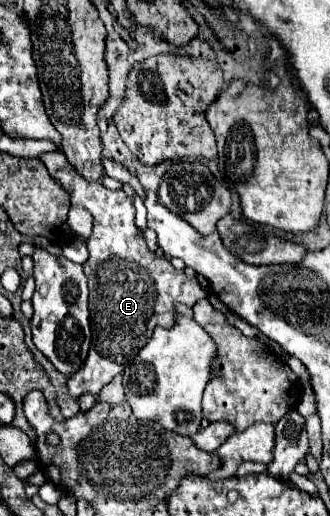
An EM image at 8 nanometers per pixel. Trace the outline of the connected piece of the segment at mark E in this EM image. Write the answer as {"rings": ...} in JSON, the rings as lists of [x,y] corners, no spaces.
{"rings":[[[42,153],[40,161],[50,171],[50,177],[62,185],[62,189],[70,195],[70,203],[76,207],[82,207],[92,213],[94,217],[94,229],[92,235],[86,241],[88,247],[88,259],[82,265],[84,273],[88,277],[88,289],[90,289],[90,325],[92,325],[92,343],[88,351],[88,359],[84,365],[68,379],[68,391],[74,397],[80,397],[82,393],[98,393],[114,375],[124,371],[124,363],[130,363],[134,355],[148,343],[152,331],[156,325],[160,327],[174,327],[178,321],[176,305],[184,303],[192,307],[198,299],[208,297],[208,293],[200,287],[196,277],[186,277],[184,271],[178,271],[166,261],[164,257],[156,257],[144,241],[142,231],[134,225],[134,203],[132,199],[120,189],[110,191],[102,183],[86,183],[68,163],[68,159],[62,153]]]}

